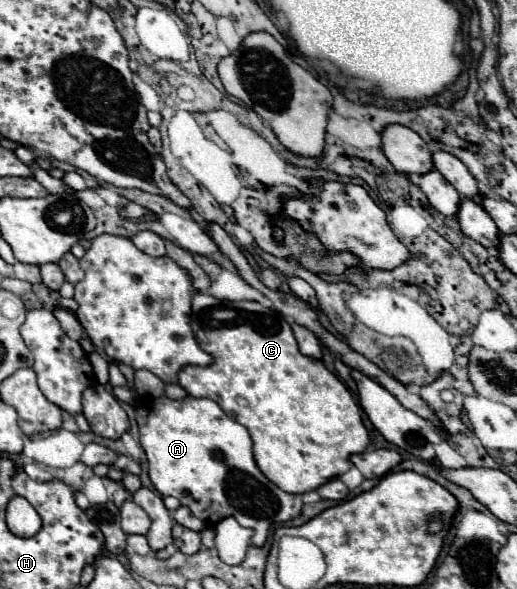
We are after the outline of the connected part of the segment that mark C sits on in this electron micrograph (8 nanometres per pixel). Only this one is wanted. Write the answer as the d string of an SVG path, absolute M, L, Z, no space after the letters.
M197 292L191 298L191 330L201 350L213 356L213 364L205 368L185 366L177 374L177 384L193 398L215 400L231 420L249 430L255 464L275 486L291 494L311 492L343 476L351 468L349 456L367 448L369 436L361 420L359 404L321 360L307 358L299 352L293 330L283 314L259 302L221 302L209 294Z

